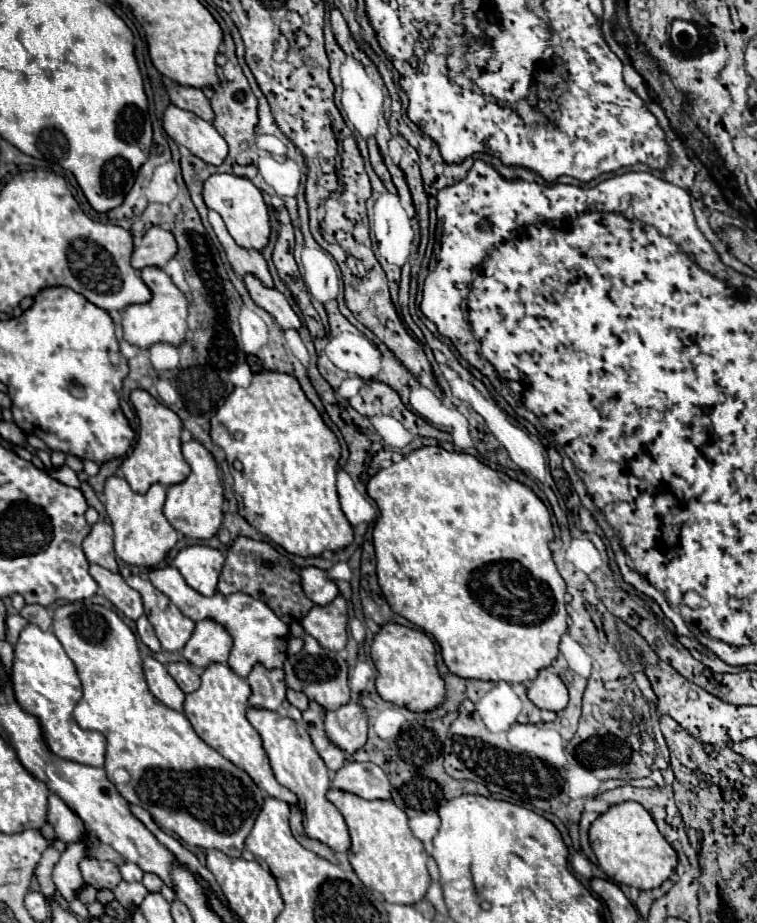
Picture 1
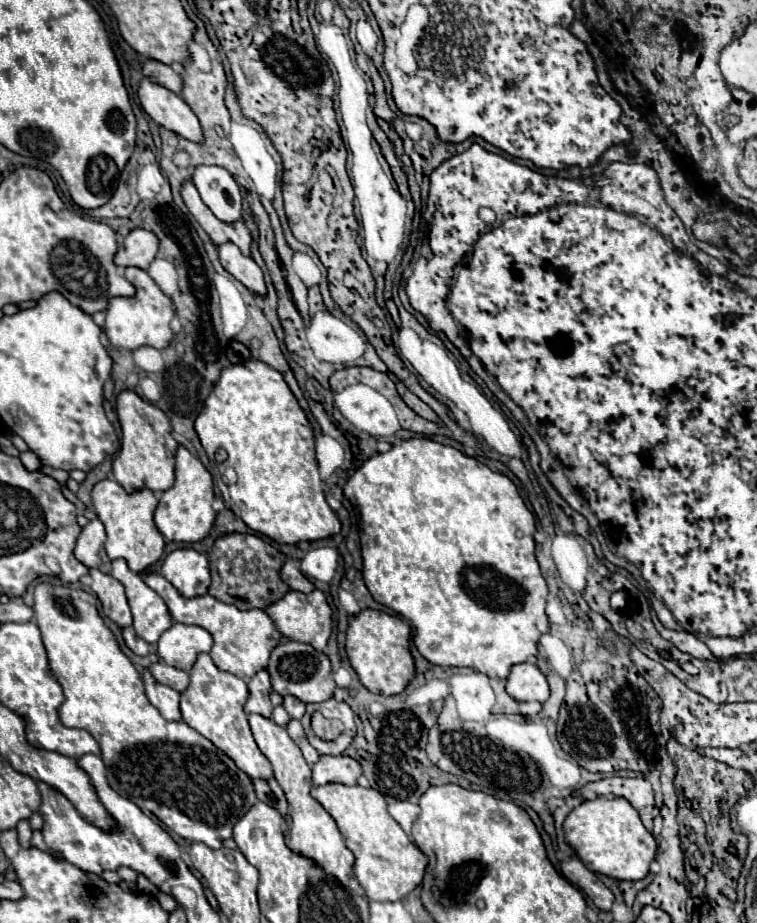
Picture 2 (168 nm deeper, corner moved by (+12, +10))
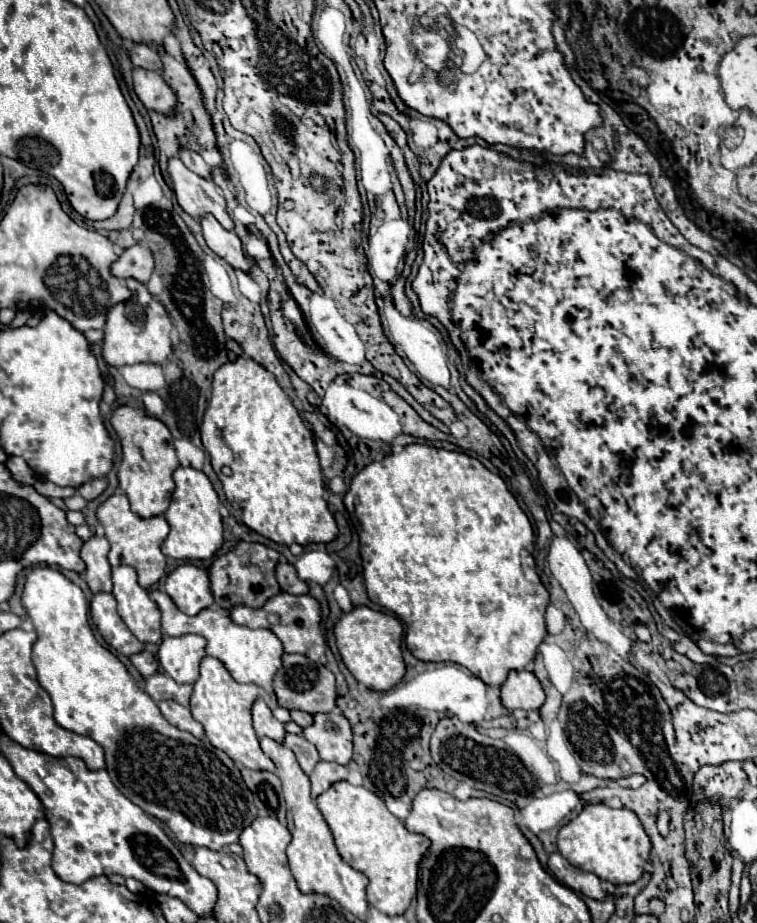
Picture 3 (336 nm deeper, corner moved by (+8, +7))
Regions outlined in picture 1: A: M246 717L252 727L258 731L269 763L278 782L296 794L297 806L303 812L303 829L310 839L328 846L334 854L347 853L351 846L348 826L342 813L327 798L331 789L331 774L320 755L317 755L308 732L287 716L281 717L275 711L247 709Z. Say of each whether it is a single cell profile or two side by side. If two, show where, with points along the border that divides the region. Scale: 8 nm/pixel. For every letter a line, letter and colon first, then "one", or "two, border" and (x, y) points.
A: one

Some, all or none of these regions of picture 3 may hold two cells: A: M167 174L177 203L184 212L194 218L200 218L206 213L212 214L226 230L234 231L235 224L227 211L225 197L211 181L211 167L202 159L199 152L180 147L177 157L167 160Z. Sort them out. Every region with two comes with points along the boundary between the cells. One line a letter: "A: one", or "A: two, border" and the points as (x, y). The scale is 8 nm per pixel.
A: two, border (177, 156), (189, 169), (210, 180)

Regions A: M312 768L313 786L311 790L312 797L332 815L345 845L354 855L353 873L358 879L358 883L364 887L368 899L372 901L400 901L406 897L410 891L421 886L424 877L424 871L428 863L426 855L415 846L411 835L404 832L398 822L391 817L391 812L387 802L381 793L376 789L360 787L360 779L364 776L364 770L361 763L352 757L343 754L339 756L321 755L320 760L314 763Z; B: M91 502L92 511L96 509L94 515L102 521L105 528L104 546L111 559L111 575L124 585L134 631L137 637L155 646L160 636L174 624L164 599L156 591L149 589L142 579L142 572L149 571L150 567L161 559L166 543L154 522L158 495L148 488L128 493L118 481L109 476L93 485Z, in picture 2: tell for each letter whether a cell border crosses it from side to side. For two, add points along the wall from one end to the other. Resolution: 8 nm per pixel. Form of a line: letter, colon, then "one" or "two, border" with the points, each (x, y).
A: two, border (357, 784), (326, 782), (314, 785)
B: two, border (111, 560), (113, 558), (121, 558), (133, 571), (141, 574)

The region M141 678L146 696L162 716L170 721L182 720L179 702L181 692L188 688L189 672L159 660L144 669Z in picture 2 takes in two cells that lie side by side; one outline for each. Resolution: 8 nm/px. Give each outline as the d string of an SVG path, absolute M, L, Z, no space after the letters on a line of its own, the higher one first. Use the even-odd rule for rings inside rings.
M162 660L152 663L150 665L150 672L152 672L152 676L156 678L158 683L168 685L168 687L175 689L175 691L184 692L188 688L190 681L189 672L172 667L172 665L168 665Z
M150 668L143 670L141 678L143 679L146 696L150 703L160 710L162 716L170 721L182 720L179 708L181 692L175 691L168 685L158 683L156 678L152 676Z

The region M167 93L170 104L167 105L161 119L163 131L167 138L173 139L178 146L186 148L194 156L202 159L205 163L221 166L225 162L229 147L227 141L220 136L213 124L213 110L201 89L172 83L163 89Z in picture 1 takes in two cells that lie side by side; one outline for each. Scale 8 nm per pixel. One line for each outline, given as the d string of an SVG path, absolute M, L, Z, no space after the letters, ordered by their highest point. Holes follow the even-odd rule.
M172 83L172 85L168 85L168 88L164 88L163 91L167 93L167 97L173 105L180 107L180 109L185 109L185 111L191 111L191 113L198 115L204 121L213 122L212 106L201 89Z
M172 102L167 105L163 114L161 124L167 138L173 139L178 146L186 148L205 163L221 166L225 162L229 147L214 128L213 122L204 121Z

